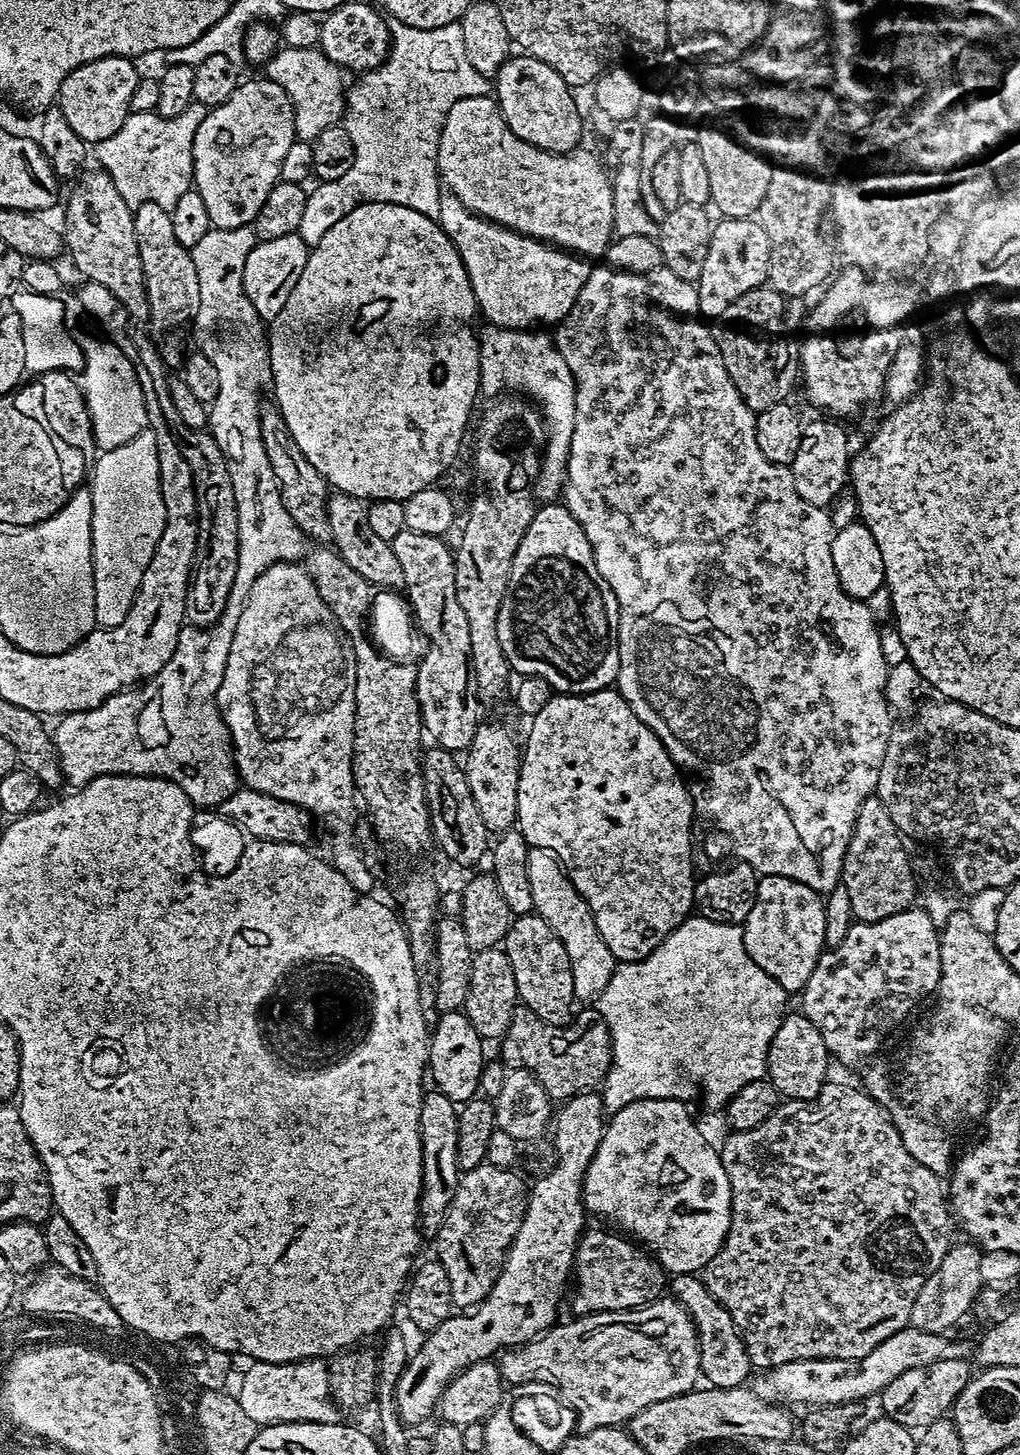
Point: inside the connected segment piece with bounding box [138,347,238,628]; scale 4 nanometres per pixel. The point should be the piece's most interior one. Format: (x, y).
(215, 562)

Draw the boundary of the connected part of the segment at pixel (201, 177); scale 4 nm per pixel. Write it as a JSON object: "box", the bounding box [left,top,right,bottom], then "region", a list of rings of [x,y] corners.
{"box":[192,78,297,228],"region":[[[267,78],[248,80],[237,84],[234,94],[226,98],[217,108],[205,111],[202,126],[194,134],[192,147],[192,178],[194,191],[202,194],[206,211],[210,213],[213,228],[247,228],[253,218],[262,210],[266,194],[280,180],[282,158],[286,150],[297,139],[295,130],[295,110],[286,90]]]}

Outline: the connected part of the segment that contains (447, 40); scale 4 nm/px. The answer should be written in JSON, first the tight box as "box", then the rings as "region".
{"box":[302,23,490,245],"region":[[[459,23],[447,24],[430,30],[430,34],[422,34],[422,50],[426,50],[428,56],[452,56],[448,66],[444,60],[440,64],[430,60],[428,68],[422,70],[432,74],[430,82],[422,84],[422,100],[406,100],[402,110],[398,108],[396,112],[384,114],[376,112],[376,116],[355,116],[345,111],[342,127],[346,134],[350,134],[350,142],[354,142],[354,166],[350,166],[342,178],[317,183],[317,188],[311,189],[310,203],[302,225],[302,235],[308,245],[317,244],[322,234],[326,234],[334,222],[346,218],[350,210],[370,202],[406,206],[410,210],[418,210],[418,214],[426,214],[426,218],[439,221],[438,142],[442,138],[446,114],[450,114],[450,106],[462,98],[489,95],[490,80],[470,66],[466,46],[462,46]]]}

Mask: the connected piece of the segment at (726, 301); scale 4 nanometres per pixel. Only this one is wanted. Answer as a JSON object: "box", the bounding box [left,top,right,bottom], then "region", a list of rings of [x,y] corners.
{"box":[695,219,770,318],"region":[[[721,219],[712,230],[710,250],[706,250],[706,263],[702,266],[702,274],[695,281],[698,294],[700,316],[718,318],[746,290],[761,287],[767,281],[767,260],[770,258],[770,245],[762,226],[755,219],[730,220]]]}

